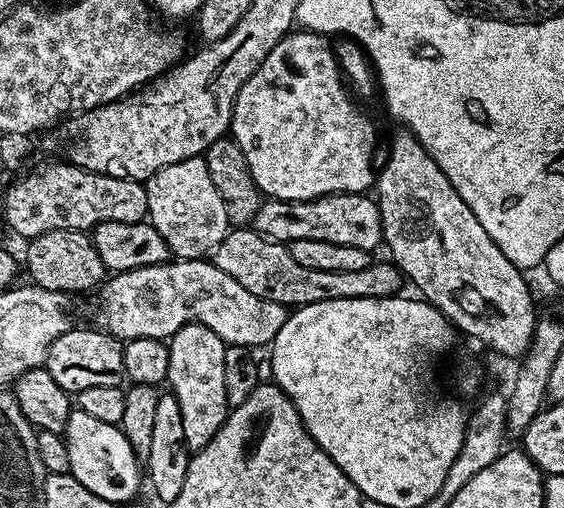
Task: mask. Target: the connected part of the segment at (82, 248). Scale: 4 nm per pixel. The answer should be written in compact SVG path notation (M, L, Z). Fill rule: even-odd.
M54 229L27 240L28 275L35 286L51 291L88 291L99 288L106 279L106 268L98 249L94 249L91 234L70 229Z

